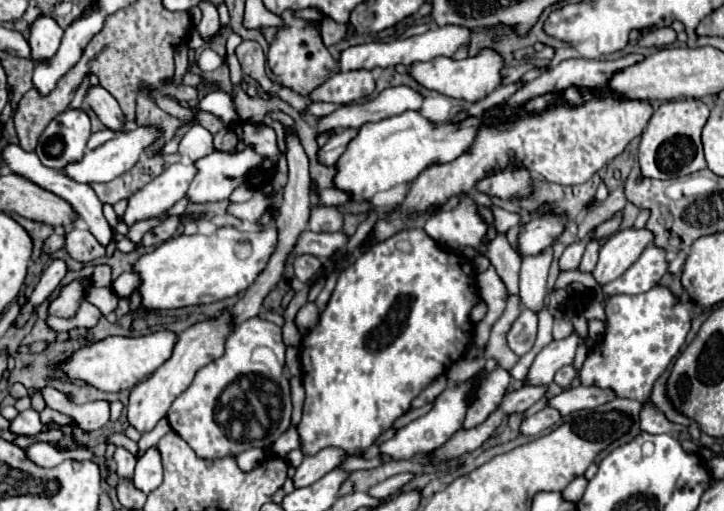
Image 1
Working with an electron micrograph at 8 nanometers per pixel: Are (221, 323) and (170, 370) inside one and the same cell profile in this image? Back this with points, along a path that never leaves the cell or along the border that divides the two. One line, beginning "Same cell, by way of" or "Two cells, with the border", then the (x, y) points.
Same cell, by way of (188, 355)

